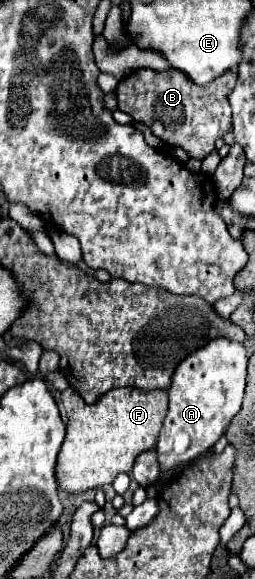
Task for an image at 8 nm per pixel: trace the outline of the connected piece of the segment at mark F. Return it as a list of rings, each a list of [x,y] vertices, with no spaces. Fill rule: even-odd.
[[[67,387],[65,391],[61,391],[61,401],[69,415],[69,423],[67,423],[67,437],[57,457],[57,481],[59,481],[61,491],[73,493],[73,495],[83,493],[87,489],[109,485],[119,473],[129,473],[137,455],[141,451],[155,447],[157,435],[159,435],[159,429],[167,411],[167,391],[163,389],[157,389],[157,391],[141,391],[137,387],[111,389],[105,395],[101,395],[97,403],[87,405],[81,399],[81,395],[77,395],[77,391]]]

